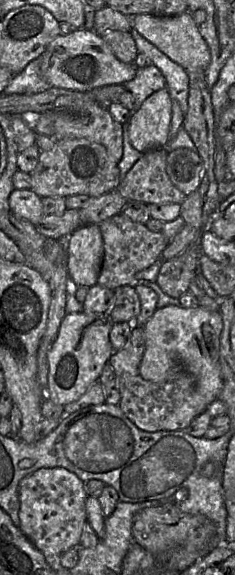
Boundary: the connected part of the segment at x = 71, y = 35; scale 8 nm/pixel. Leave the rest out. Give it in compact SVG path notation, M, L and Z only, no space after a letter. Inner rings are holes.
M85 28L59 34L39 58L41 75L51 86L79 92L124 84L131 81L137 71L135 64L119 61L100 35Z

